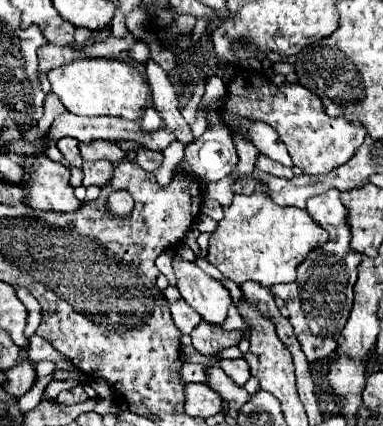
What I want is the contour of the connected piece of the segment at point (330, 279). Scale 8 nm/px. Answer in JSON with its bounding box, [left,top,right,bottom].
[271,189,361,361]

